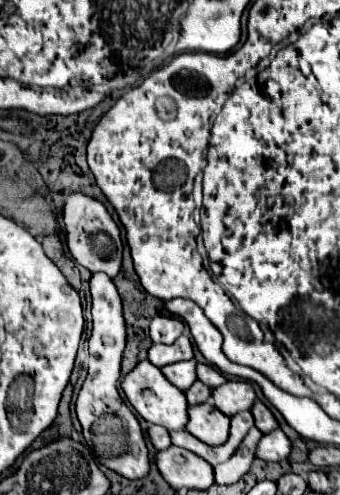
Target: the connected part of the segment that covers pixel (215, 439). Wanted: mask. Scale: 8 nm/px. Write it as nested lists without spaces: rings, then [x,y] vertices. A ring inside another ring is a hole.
[[[211,403],[189,407],[187,431],[209,445],[223,445],[229,439],[231,419]]]

